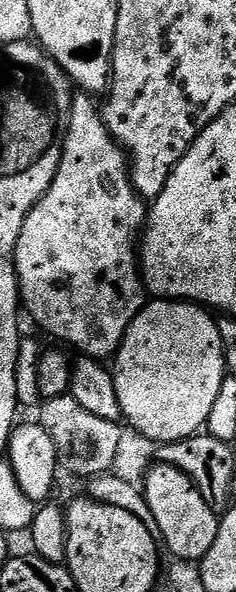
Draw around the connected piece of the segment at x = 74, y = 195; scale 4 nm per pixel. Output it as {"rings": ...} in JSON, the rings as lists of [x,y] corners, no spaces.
{"rings":[[[76,96],[72,99],[72,109],[66,115],[68,121],[68,139],[65,137],[60,151],[58,172],[50,184],[50,188],[38,200],[38,204],[26,216],[26,224],[22,224],[22,232],[18,236],[16,245],[16,280],[20,291],[23,309],[48,334],[69,342],[80,349],[81,355],[97,360],[108,360],[120,349],[124,341],[124,334],[128,325],[146,305],[146,287],[142,281],[141,271],[138,269],[138,235],[143,231],[146,221],[146,202],[136,193],[130,177],[130,166],[119,142],[112,137],[108,125],[104,123],[101,111],[95,106],[93,99],[88,96]]]}

